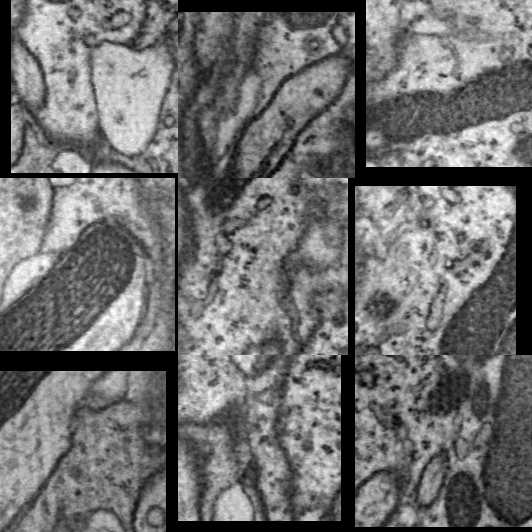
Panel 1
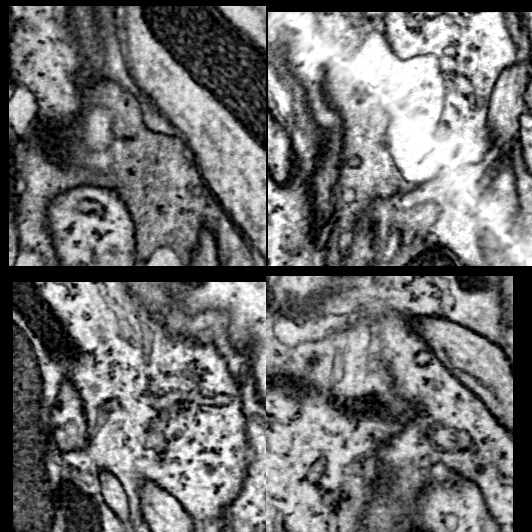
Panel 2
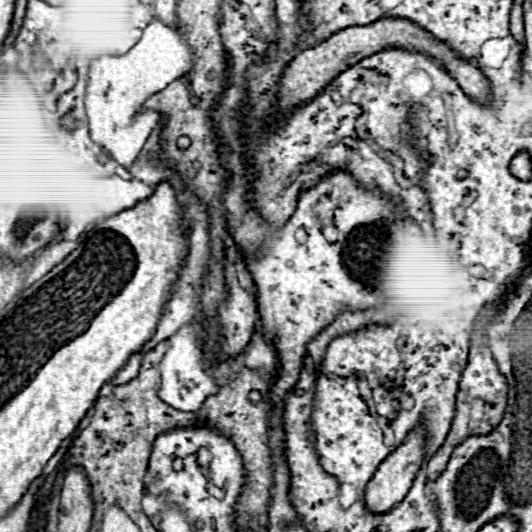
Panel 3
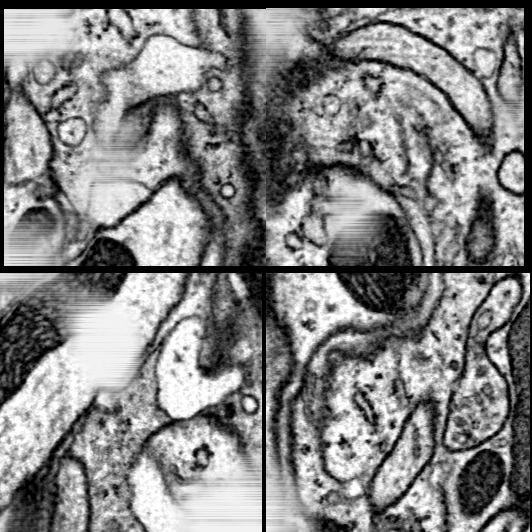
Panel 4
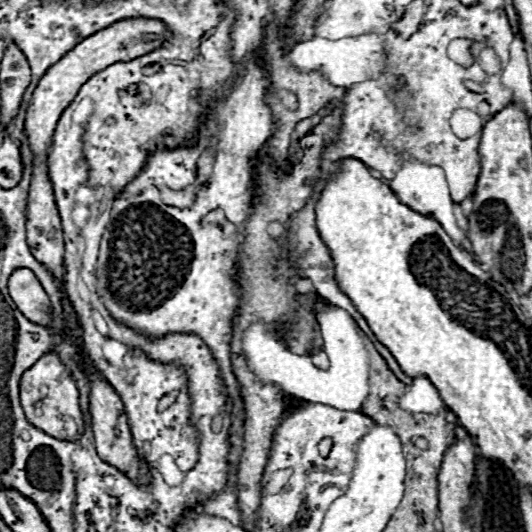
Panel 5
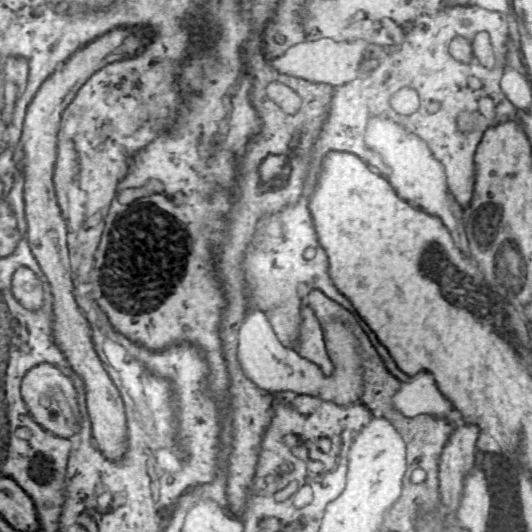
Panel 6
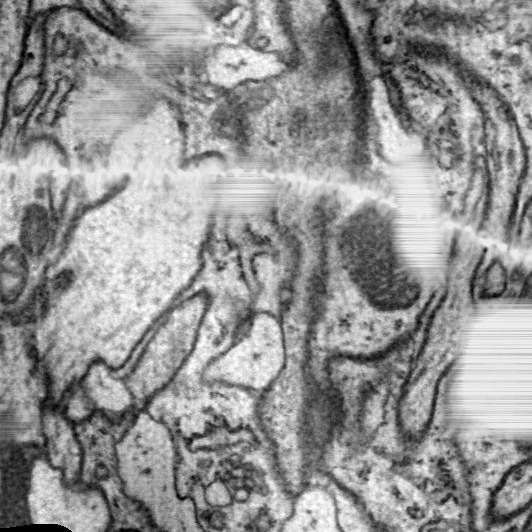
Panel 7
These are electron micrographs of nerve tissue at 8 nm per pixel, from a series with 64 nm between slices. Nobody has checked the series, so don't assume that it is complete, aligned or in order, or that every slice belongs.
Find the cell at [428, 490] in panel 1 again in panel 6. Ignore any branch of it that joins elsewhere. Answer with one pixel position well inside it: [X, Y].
[38, 388]

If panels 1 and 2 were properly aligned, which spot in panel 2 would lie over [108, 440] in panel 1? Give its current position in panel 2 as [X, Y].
[160, 171]

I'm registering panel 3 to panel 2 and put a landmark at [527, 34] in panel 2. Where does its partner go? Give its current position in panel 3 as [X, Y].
[0, 30]

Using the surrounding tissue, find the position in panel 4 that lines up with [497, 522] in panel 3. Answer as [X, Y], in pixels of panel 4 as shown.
[495, 528]

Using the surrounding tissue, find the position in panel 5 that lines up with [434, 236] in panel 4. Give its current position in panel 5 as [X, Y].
[89, 228]

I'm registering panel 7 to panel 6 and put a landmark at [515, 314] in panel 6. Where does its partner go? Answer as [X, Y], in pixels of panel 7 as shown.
[5, 312]

